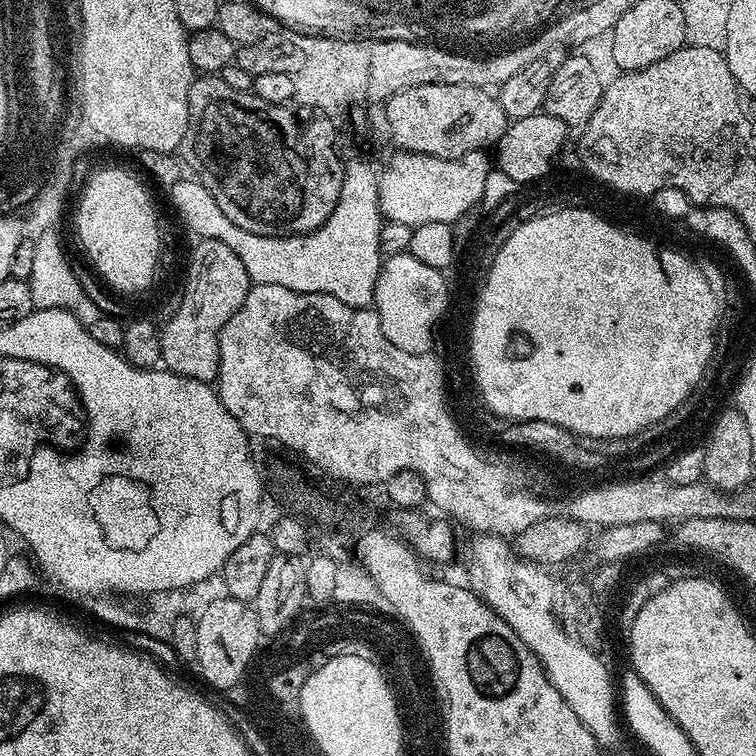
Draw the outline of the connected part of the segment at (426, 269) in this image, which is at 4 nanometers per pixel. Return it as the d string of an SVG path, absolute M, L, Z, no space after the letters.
M408 251L389 256L380 265L374 310L382 322L382 334L398 346L398 350L418 352L428 346L433 321L444 308L445 289L449 281L444 272L418 262Z

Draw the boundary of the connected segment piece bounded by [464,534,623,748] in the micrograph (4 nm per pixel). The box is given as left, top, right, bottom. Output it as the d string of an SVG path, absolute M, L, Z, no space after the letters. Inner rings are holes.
M476 534L471 537L464 560L468 563L467 587L471 588L484 603L488 604L522 638L540 663L549 664L545 672L548 681L566 698L570 710L578 714L578 722L590 730L600 748L607 745L619 747L622 735L622 720L618 715L618 692L614 680L604 675L604 669L584 649L565 639L560 629L552 623L548 604L551 604L551 588L540 565L525 560L514 551L513 545L503 536Z

